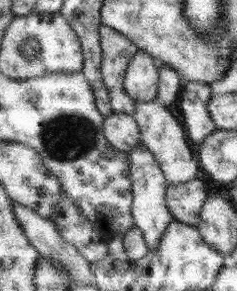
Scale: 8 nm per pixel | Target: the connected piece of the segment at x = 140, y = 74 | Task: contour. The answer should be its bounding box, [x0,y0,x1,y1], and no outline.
[125,50,159,101]

